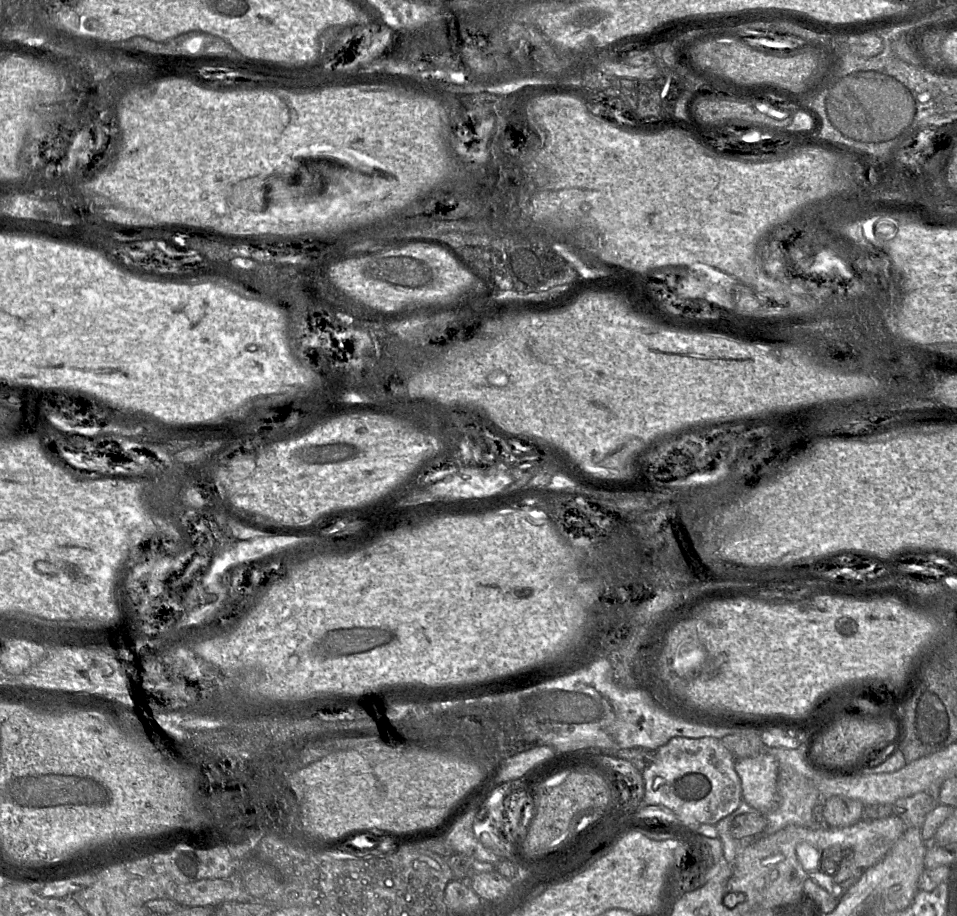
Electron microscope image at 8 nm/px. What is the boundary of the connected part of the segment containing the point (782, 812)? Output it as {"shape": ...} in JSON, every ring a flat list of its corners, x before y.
{"shape":[[779,762,777,789,780,795,780,804,774,811,763,815,767,822,766,833,774,833,790,825,811,829,830,828,823,817,824,798,809,779,785,763]]}

